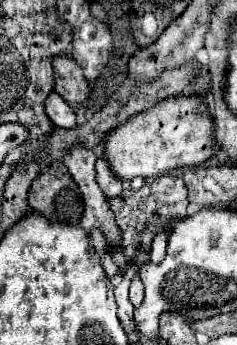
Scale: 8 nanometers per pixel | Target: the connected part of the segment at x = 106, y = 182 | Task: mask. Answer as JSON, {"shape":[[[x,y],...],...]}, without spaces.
{"shape":[[[103,155],[97,157],[97,183],[99,183],[99,187],[101,187],[101,191],[105,193],[107,199],[117,197],[123,191],[121,179],[115,177],[115,173],[109,167],[107,157],[103,157]]]}

